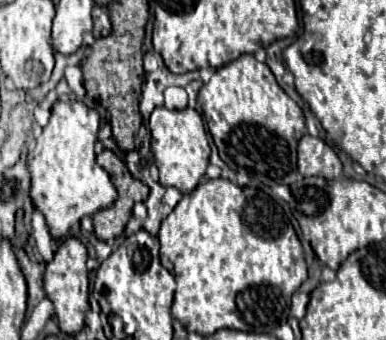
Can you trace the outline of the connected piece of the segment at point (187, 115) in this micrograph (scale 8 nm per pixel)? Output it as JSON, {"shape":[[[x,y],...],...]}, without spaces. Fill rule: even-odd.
{"shape":[[[155,108],[151,114],[151,150],[159,168],[159,182],[163,186],[175,186],[181,192],[191,192],[209,166],[209,140],[205,134],[203,118],[197,110],[167,110]]]}

